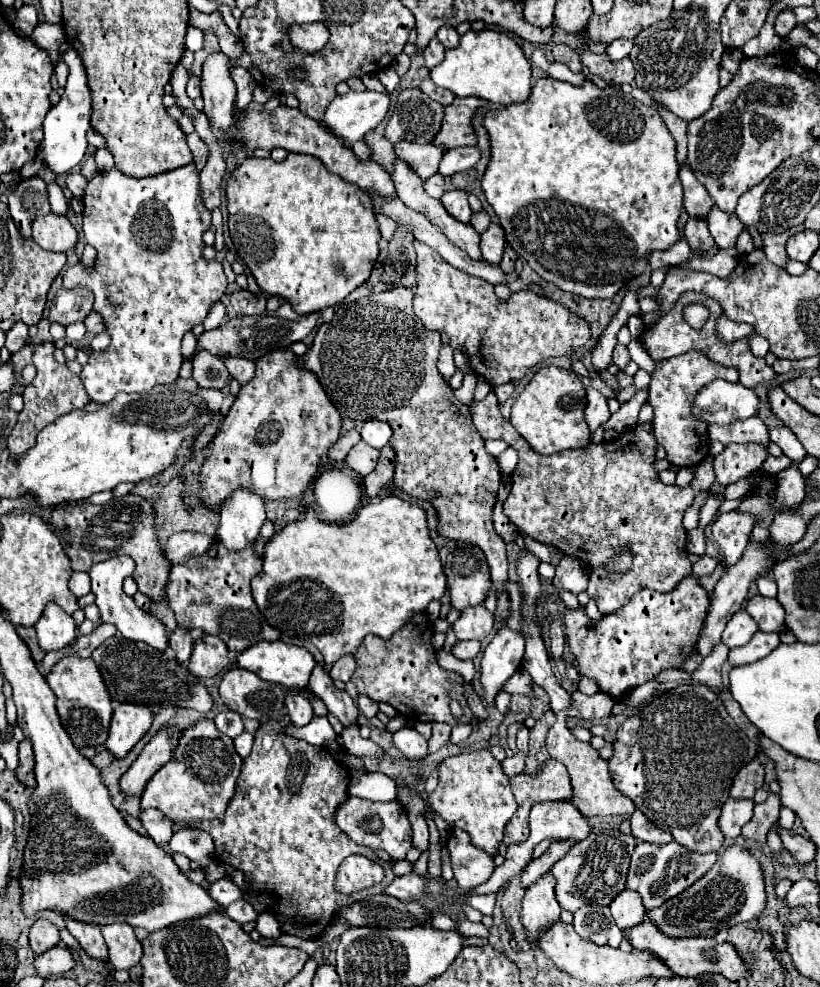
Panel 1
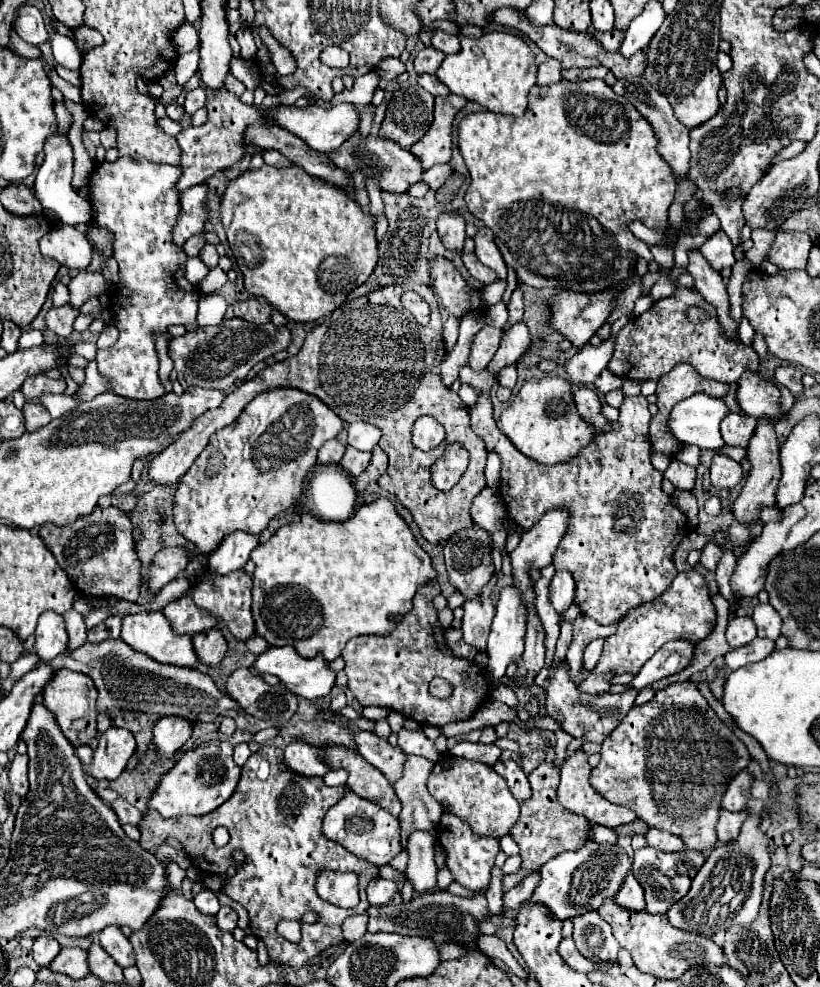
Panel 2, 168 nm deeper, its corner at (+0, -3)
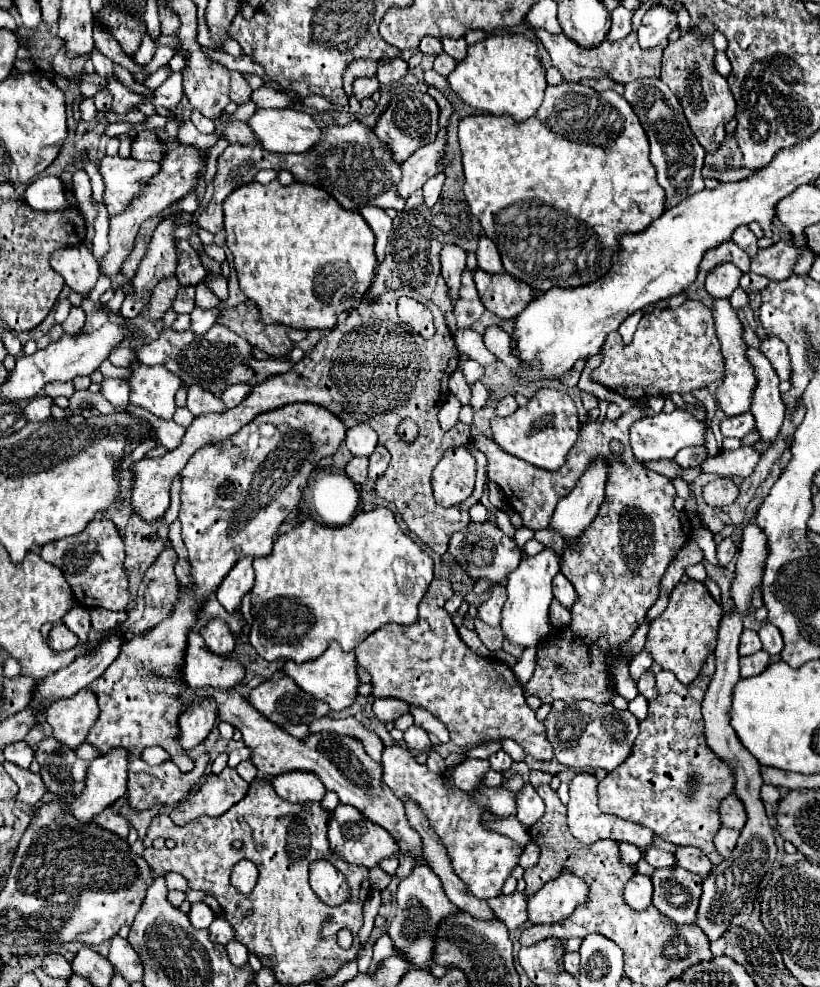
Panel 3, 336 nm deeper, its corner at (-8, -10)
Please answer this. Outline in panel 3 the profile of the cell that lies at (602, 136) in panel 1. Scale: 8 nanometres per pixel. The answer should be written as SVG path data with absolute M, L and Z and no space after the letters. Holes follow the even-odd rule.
M562 82L558 86L548 86L542 106L526 122L516 122L510 116L494 116L494 114L492 116L488 116L488 114L468 116L468 118L460 120L458 138L460 138L460 148L462 148L464 176L466 176L464 194L470 204L470 210L480 220L484 234L498 246L504 270L510 276L532 286L536 290L536 294L542 294L542 292L550 290L552 286L576 288L576 286L584 286L584 284L600 280L610 270L612 256L620 250L618 248L620 236L626 232L642 232L654 218L658 218L658 214L662 214L666 210L666 194L664 194L662 186L656 182L656 168L650 162L648 136L646 136L644 128L640 126L638 116L634 114L632 106L626 102L624 96L616 94L614 90L596 92L594 88L582 86L578 82Z

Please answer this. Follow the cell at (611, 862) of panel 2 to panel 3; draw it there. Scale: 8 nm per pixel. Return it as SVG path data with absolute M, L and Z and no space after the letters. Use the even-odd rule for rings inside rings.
M562 868L558 878L546 882L534 896L528 898L528 918L532 924L556 924L566 920L572 910L588 902L590 886Z

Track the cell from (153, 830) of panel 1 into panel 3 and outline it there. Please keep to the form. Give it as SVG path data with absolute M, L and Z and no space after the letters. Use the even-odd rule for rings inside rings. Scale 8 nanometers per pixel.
M112 806L104 808L98 816L94 816L94 822L98 826L102 826L102 828L118 834L118 836L122 836L122 838L126 838L128 836L128 830L130 830L130 822L120 812L114 812Z

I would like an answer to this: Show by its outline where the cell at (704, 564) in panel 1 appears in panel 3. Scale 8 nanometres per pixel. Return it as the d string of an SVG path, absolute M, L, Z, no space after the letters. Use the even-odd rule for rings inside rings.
M724 538L718 548L716 548L716 558L718 558L718 566L726 568L726 564L734 558L734 552L736 552L736 546L732 542L732 538Z

